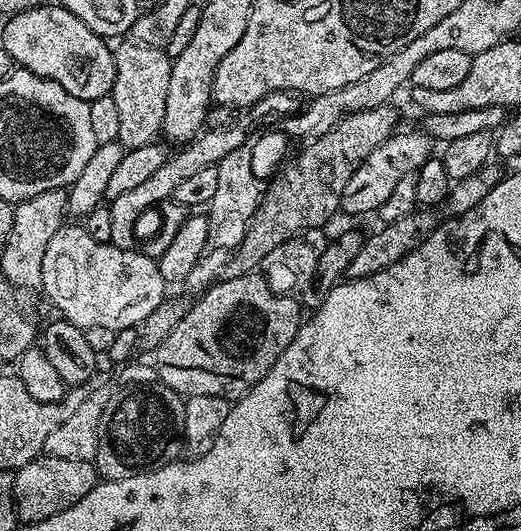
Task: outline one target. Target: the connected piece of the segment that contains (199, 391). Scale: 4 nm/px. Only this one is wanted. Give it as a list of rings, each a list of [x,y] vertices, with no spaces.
[[[260,273],[222,278],[198,299],[155,348],[157,378],[183,397],[202,395],[236,401],[291,345],[303,322],[301,307],[293,295],[275,293]]]

